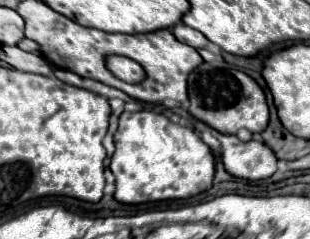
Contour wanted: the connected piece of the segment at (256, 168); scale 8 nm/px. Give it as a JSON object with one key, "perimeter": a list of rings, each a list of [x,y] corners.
{"perimeter":[[[215,133],[215,137],[221,141],[225,169],[233,177],[259,181],[271,177],[277,171],[275,153],[265,143],[259,141],[243,143],[235,135],[221,133]]]}

